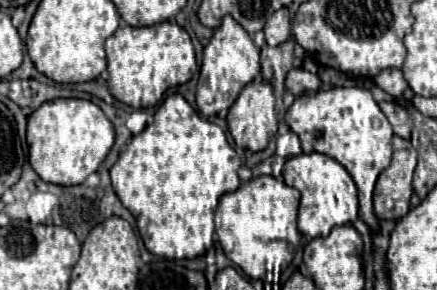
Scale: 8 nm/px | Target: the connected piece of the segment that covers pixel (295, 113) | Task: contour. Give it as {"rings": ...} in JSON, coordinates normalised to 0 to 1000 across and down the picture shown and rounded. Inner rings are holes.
{"rings":[[[767,300],[753,314],[698,321],[689,334],[675,334],[670,362],[652,397],[652,417],[666,452],[684,466],[698,528],[735,528],[762,541],[799,590],[822,659],[822,741],[844,776],[858,817],[867,797],[867,755],[858,748],[849,672],[867,597],[895,562],[899,445],[886,403],[872,390],[867,362],[858,355],[849,314],[826,300]]]}

